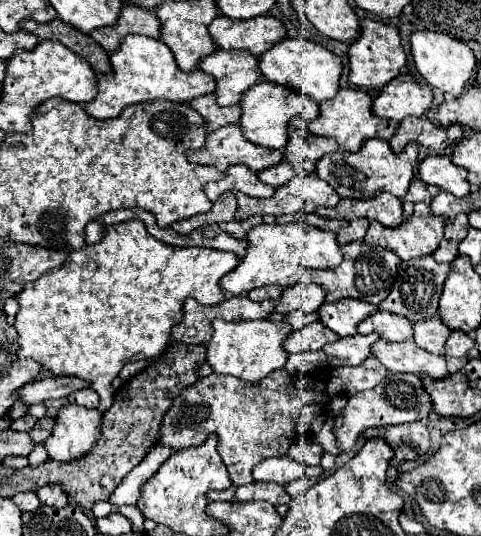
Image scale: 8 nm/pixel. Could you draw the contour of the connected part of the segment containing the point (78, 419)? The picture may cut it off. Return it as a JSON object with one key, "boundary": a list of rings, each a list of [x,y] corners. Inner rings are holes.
{"boundary":[[[63,406],[55,418],[53,434],[45,442],[49,458],[69,462],[87,454],[99,436],[99,422],[101,414],[97,410]]]}

